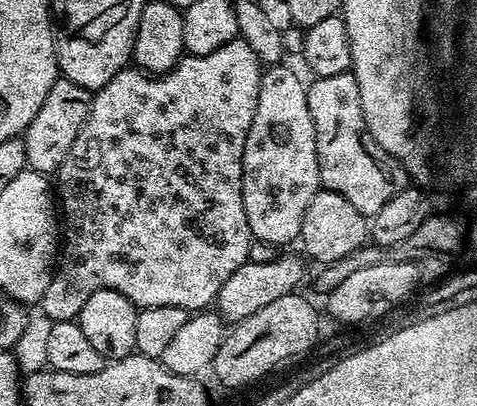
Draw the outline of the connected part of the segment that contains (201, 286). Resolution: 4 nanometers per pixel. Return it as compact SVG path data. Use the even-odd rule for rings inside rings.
M235 38L224 46L212 50L212 54L204 54L203 56L183 55L182 59L169 72L147 74L134 66L124 67L114 75L112 82L108 82L103 88L99 88L93 93L88 118L84 122L80 134L76 134L76 142L72 142L72 150L68 150L68 158L64 158L64 162L58 167L56 173L56 179L58 179L58 184L56 180L56 200L60 205L60 255L56 260L56 271L51 275L50 281L48 282L48 290L44 290L44 298L40 305L41 315L46 316L52 321L77 321L84 302L88 302L88 298L92 298L92 294L96 294L98 288L116 290L124 298L131 300L134 303L134 307L139 310L151 308L152 306L180 306L181 308L185 308L187 313L194 314L199 310L209 309L217 301L220 286L224 286L224 282L228 282L228 278L232 278L232 274L236 274L236 270L240 270L240 266L244 266L249 261L249 246L252 237L250 235L250 227L248 226L248 218L244 214L244 202L242 201L242 155L244 154L244 142L248 138L248 130L252 126L252 114L256 114L256 98L260 94L260 78L262 77L263 71L263 65L260 63L256 53L252 50L252 46L248 46L248 42L244 42L240 38Z

